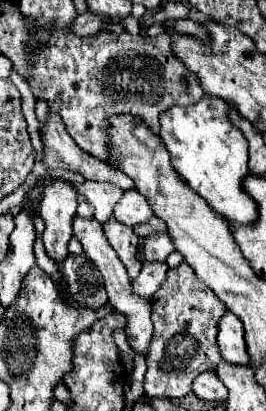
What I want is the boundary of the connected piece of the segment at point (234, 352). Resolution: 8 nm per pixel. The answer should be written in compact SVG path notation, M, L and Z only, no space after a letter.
M226 312L222 316L222 320L220 320L220 326L218 326L218 348L220 348L220 354L222 354L222 358L226 362L240 364L240 366L248 366L250 364L242 322L232 312Z

